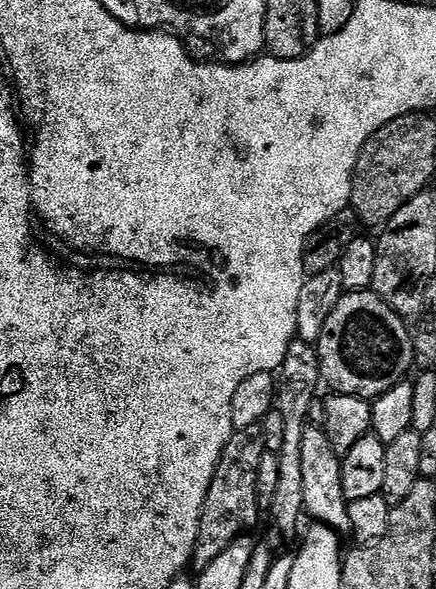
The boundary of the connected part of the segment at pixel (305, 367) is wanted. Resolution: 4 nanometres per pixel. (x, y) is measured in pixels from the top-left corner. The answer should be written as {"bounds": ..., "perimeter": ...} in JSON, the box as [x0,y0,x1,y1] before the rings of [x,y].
{"bounds":[268,339,320,538],"perimeter":[[[296,339],[288,347],[288,355],[284,355],[284,363],[280,363],[276,371],[276,408],[284,418],[284,444],[277,453],[280,480],[276,486],[276,499],[272,499],[268,517],[274,520],[275,527],[286,537],[297,538],[304,521],[304,478],[300,472],[300,438],[311,420],[310,408],[314,405],[314,392],[317,391],[318,385],[320,386],[320,378],[314,374],[317,365],[317,348],[311,342]]]}

